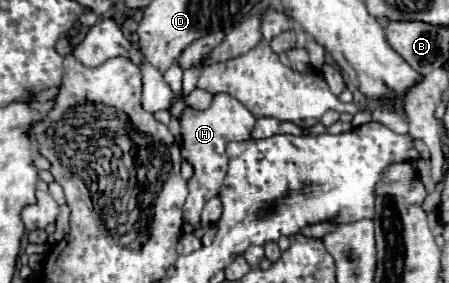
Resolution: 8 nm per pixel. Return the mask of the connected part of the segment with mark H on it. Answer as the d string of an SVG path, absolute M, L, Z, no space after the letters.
M218 93L214 95L214 101L206 111L196 111L192 107L186 107L180 119L180 127L182 127L182 139L184 139L182 157L194 165L194 177L188 181L190 195L186 199L182 213L184 213L184 221L188 221L190 225L198 225L204 203L218 195L218 189L224 181L224 175L228 169L224 147L228 141L242 141L250 137L252 113L246 107L242 107L238 99L226 93Z

